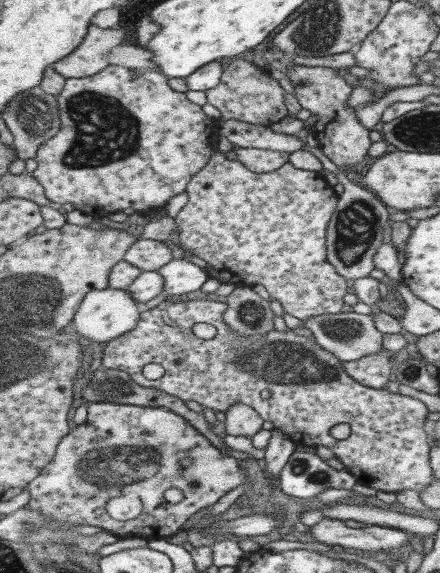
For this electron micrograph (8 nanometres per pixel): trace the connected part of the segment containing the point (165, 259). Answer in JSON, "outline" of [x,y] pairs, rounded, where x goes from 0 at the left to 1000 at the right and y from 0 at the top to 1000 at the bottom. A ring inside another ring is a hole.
{"outline":[[[316,417],[291,438],[284,455],[320,466],[332,475],[345,475],[364,473],[398,454],[395,442],[382,428],[345,417]]]}

